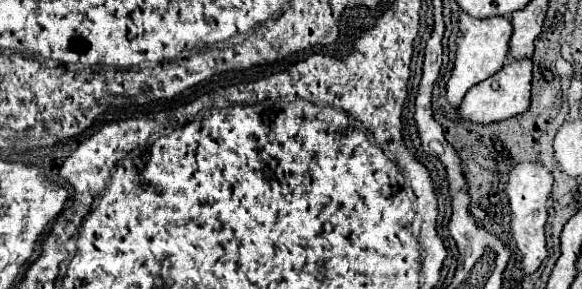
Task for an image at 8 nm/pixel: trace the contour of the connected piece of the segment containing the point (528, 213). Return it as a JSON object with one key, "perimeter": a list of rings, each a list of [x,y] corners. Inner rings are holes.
{"perimeter":[[[519,163],[509,171],[509,179],[505,183],[505,193],[509,197],[511,209],[511,235],[521,253],[521,271],[533,273],[541,261],[547,257],[545,249],[545,221],[547,221],[547,197],[551,193],[553,177],[541,163]]]}

